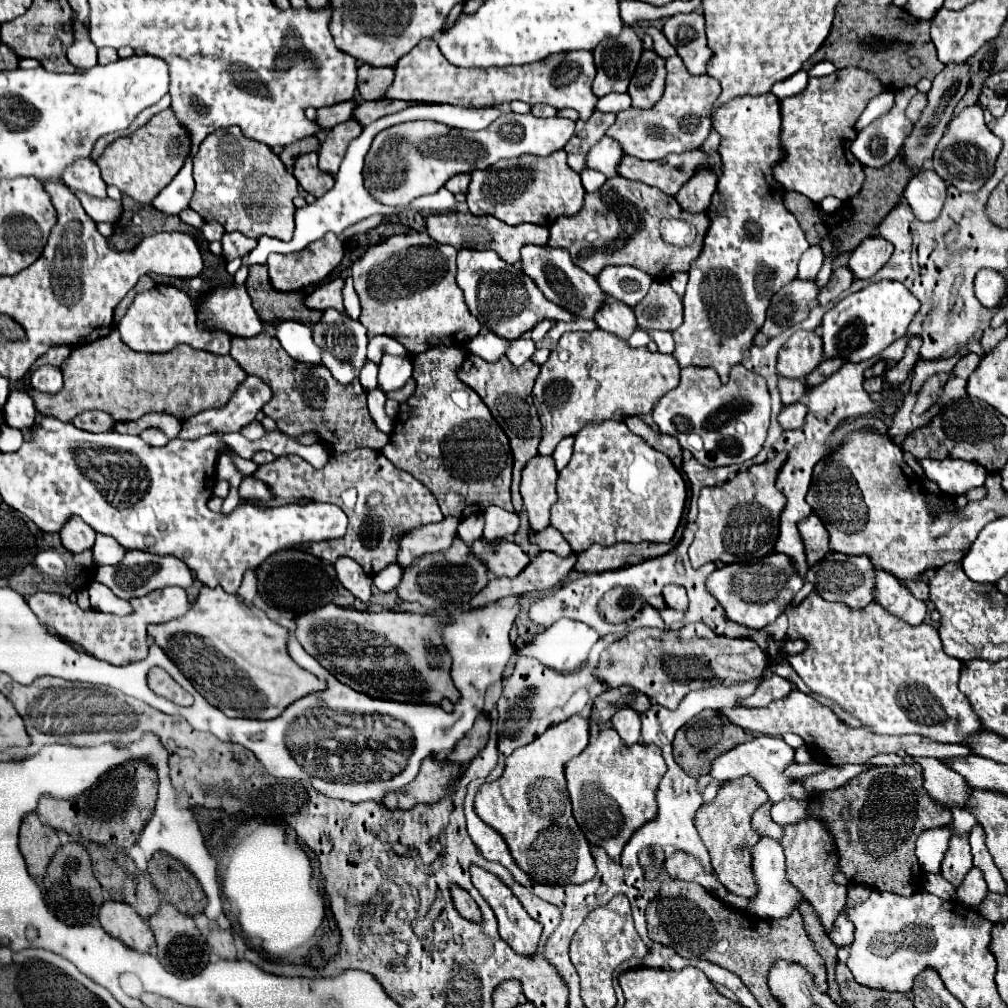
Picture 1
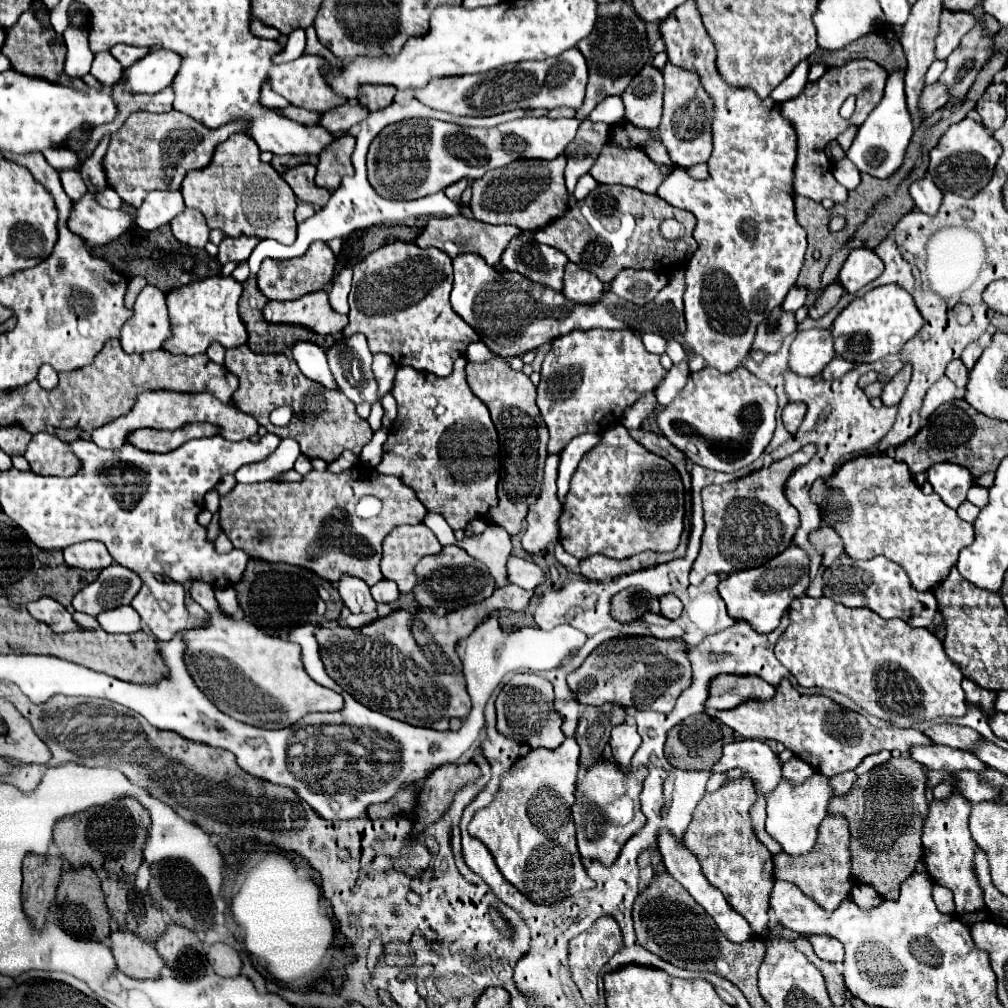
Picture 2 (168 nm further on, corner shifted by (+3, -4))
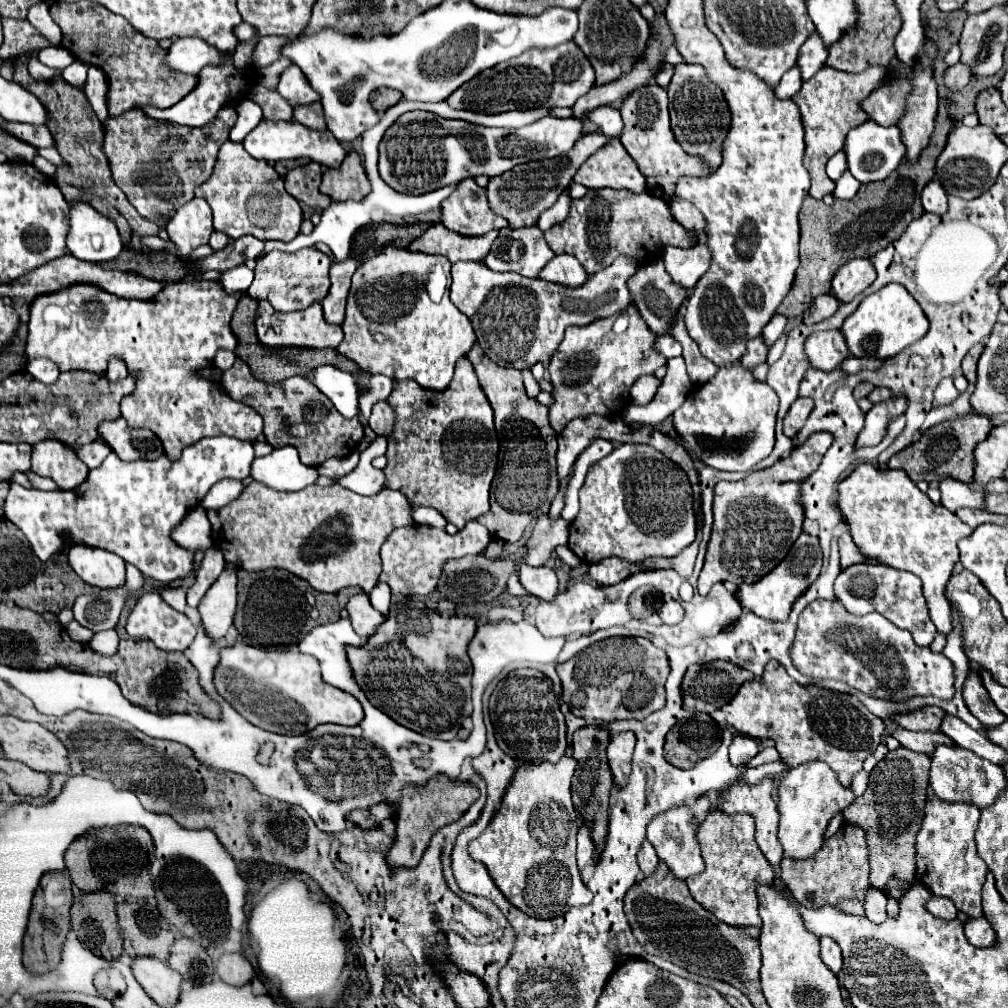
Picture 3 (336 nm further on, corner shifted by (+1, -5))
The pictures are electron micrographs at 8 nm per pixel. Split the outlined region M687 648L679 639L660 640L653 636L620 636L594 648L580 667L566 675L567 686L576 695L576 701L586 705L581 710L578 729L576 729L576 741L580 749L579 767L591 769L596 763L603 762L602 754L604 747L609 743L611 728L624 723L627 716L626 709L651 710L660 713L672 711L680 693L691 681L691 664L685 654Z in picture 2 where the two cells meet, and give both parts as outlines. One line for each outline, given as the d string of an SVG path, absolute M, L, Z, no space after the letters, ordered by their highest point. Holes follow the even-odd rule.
M620 636L615 639L610 639L610 641L606 641L606 643L602 643L600 647L594 648L594 651L591 651L590 655L586 657L580 667L576 668L576 670L568 673L566 675L567 686L570 690L573 691L574 695L576 695L576 701L579 701L581 704L583 703L586 706L592 707L603 707L605 703L621 705L623 709L636 709L636 711L644 711L651 710L660 713L668 713L672 711L674 708L680 693L684 691L684 688L688 687L691 681L691 664L689 663L688 656L685 654L687 651L687 646L685 643L681 642L679 639L668 639L668 640L660 640L653 636L645 636L645 637L636 637L636 636Z
M605 703L603 707L586 706L581 710L578 721L578 729L576 729L576 741L580 749L579 767L591 769L598 762L603 762L602 754L604 747L609 743L611 736L611 728L624 723L626 717L625 709L621 705Z

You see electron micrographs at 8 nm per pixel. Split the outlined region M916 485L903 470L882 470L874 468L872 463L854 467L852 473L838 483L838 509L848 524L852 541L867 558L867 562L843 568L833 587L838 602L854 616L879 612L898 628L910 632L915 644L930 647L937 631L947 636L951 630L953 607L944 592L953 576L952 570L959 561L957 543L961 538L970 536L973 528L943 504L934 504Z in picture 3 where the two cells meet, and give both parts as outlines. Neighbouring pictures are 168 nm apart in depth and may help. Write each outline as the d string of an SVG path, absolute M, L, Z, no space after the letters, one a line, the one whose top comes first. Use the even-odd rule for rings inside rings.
M872 463L860 464L854 467L851 474L838 483L838 509L848 524L850 537L867 561L878 561L885 566L912 572L921 580L924 598L929 614L937 631L947 636L951 630L951 607L944 592L952 575L952 570L959 561L958 541L970 536L973 528L955 512L950 512L943 504L934 504L926 493L919 490L917 484L910 480L906 472L899 469L874 468Z
M867 561L843 568L833 587L838 602L854 616L879 612L898 628L910 632L915 644L930 647L934 641L937 628L930 618L921 580L912 572L897 570L878 561Z

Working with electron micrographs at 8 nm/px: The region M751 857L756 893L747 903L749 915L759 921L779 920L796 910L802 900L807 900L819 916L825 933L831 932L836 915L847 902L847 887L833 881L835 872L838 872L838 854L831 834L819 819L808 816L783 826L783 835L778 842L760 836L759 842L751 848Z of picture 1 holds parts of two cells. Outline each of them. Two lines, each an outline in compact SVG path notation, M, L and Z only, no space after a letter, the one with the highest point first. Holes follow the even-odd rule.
M808 816L797 823L783 826L783 835L778 842L784 849L787 880L813 906L825 933L830 933L836 915L844 909L847 902L847 887L833 881L835 872L838 872L838 854L827 827L819 819Z
M760 836L759 842L751 848L752 878L756 883L756 893L749 898L747 913L762 920L779 920L790 915L798 904L806 898L787 880L785 854L781 844L768 836Z

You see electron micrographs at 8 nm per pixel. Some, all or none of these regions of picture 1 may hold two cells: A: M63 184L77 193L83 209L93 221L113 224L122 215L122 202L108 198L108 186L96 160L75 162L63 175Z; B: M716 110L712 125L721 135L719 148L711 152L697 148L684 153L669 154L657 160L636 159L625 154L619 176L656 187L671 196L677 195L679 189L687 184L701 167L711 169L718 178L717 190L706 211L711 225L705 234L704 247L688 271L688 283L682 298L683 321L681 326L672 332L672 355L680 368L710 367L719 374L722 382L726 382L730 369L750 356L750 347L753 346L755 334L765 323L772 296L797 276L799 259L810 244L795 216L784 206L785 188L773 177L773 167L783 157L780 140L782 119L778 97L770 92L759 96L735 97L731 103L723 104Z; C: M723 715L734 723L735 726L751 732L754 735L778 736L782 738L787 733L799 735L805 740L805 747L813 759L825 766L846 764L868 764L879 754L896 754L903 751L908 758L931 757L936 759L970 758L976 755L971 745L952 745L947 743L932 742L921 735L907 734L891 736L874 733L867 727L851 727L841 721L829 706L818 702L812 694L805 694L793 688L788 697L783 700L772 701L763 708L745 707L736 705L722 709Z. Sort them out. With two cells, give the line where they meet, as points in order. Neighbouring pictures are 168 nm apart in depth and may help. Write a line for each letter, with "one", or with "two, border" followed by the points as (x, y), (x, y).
A: two, border (77, 193), (85, 193), (97, 198), (107, 198)
B: two, border (718, 148), (722, 161), (721, 173), (718, 178)
C: one

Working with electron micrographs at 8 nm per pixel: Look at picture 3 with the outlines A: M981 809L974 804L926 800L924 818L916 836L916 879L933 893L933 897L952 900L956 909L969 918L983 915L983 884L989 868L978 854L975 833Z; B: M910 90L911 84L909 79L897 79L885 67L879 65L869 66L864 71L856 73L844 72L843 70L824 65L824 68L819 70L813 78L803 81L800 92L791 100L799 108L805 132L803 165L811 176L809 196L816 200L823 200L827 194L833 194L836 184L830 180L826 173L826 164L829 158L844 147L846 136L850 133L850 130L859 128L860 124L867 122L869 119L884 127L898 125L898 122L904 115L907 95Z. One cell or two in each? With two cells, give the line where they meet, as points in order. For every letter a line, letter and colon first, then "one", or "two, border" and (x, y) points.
A: one
B: two, border (887, 71), (883, 83), (860, 103), (869, 118)

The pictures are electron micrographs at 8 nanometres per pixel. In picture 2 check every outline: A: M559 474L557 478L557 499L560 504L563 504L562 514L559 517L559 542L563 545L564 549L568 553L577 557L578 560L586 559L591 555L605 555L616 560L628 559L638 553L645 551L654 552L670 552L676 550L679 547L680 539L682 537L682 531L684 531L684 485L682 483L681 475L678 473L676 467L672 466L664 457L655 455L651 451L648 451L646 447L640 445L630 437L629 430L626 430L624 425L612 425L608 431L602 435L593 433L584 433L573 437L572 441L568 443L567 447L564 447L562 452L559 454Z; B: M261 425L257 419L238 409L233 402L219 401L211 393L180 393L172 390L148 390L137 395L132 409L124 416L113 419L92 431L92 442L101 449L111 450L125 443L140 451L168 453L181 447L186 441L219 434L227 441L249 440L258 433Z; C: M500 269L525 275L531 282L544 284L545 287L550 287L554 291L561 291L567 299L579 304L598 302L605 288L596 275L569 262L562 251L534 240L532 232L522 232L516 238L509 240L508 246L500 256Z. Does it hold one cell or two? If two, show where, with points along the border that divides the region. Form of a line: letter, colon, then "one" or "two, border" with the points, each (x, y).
A: two, border (602, 435), (575, 468), (570, 480), (569, 489), (565, 495), (564, 504)
B: two, border (219, 433), (213, 424), (195, 422), (174, 429), (138, 428), (124, 437), (125, 442)
C: two, border (569, 262), (563, 266), (561, 290)

